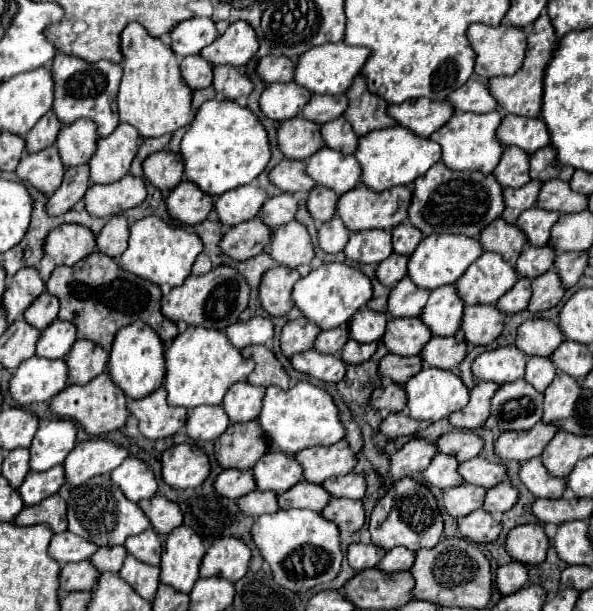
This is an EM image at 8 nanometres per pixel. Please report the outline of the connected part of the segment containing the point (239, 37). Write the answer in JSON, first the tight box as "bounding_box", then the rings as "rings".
{"bounding_box":[202,22,260,66],"rings":[[[234,22],[228,26],[228,30],[218,36],[210,46],[202,50],[202,56],[218,64],[234,64],[234,66],[246,66],[254,54],[258,52],[260,44],[256,40],[256,32],[248,22]]]}

